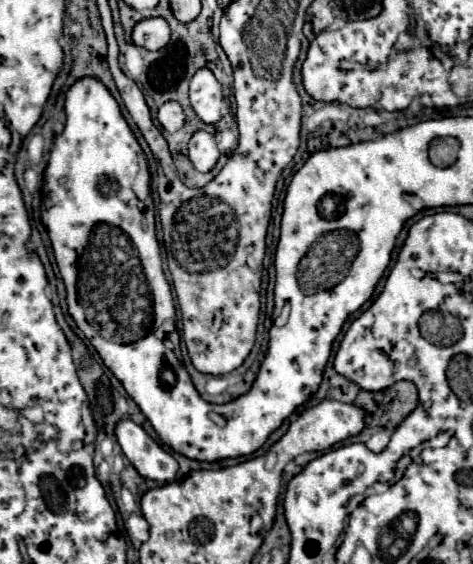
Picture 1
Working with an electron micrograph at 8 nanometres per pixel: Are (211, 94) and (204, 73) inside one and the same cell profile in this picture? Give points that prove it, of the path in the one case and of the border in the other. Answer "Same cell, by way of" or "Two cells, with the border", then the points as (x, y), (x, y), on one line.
Same cell, by way of (211, 84)

